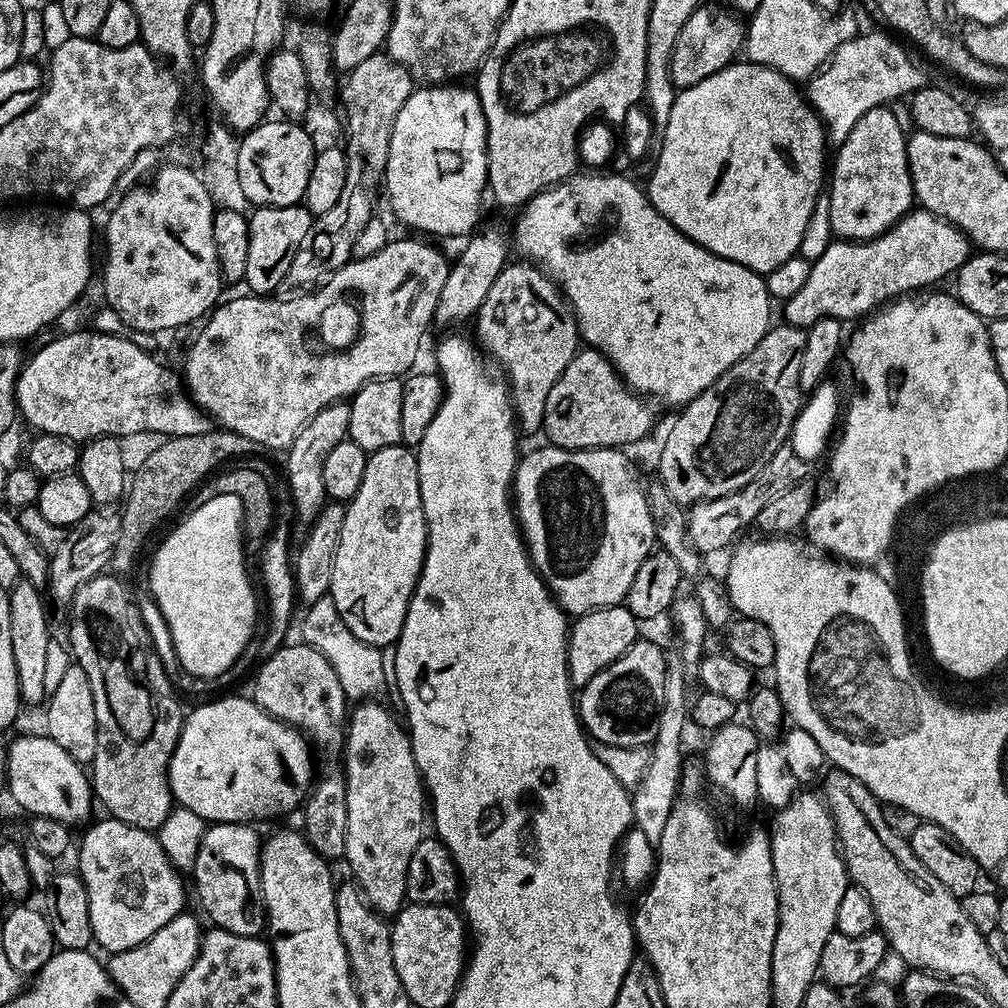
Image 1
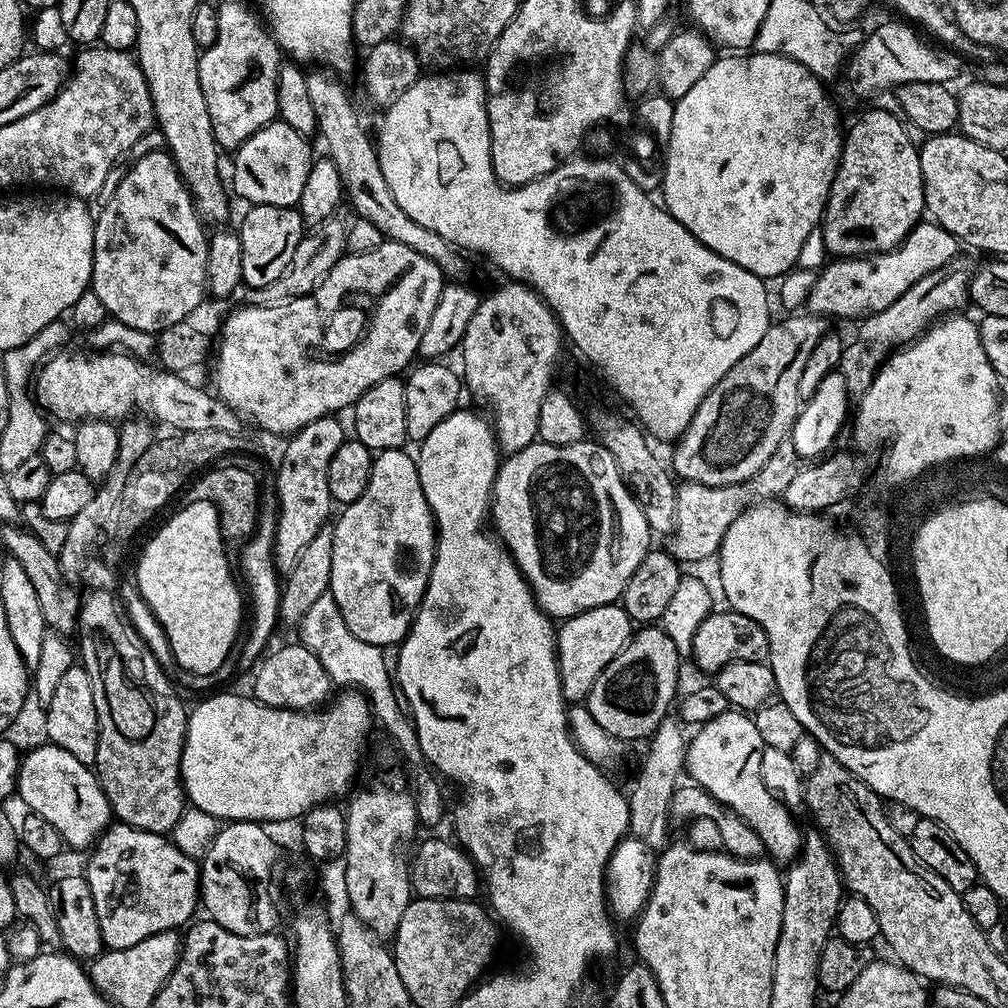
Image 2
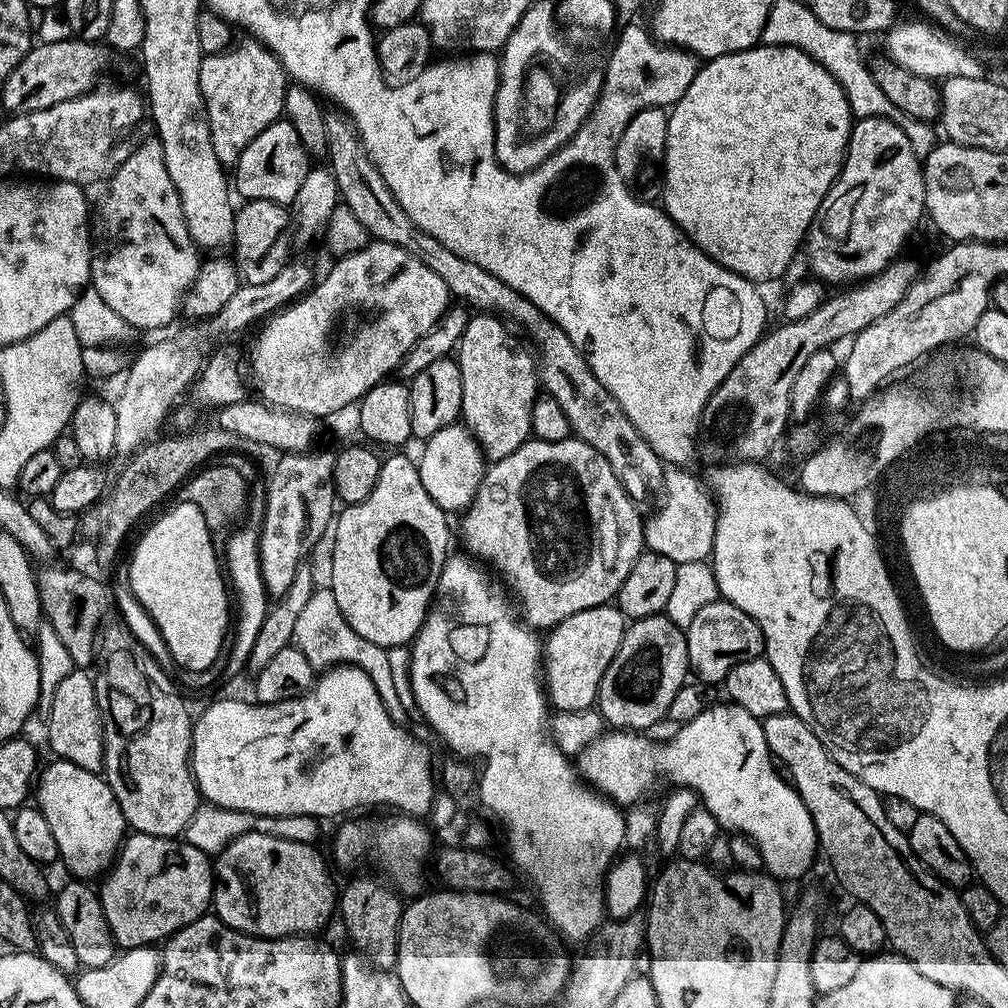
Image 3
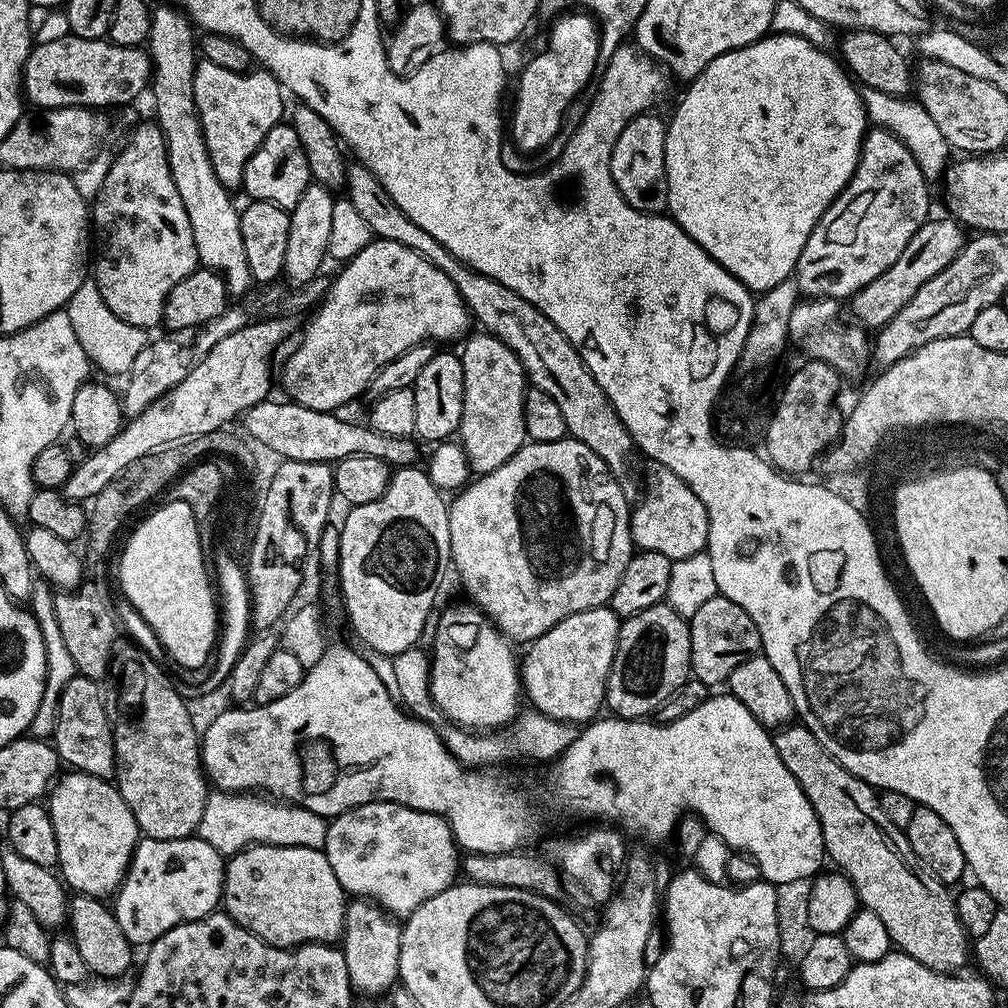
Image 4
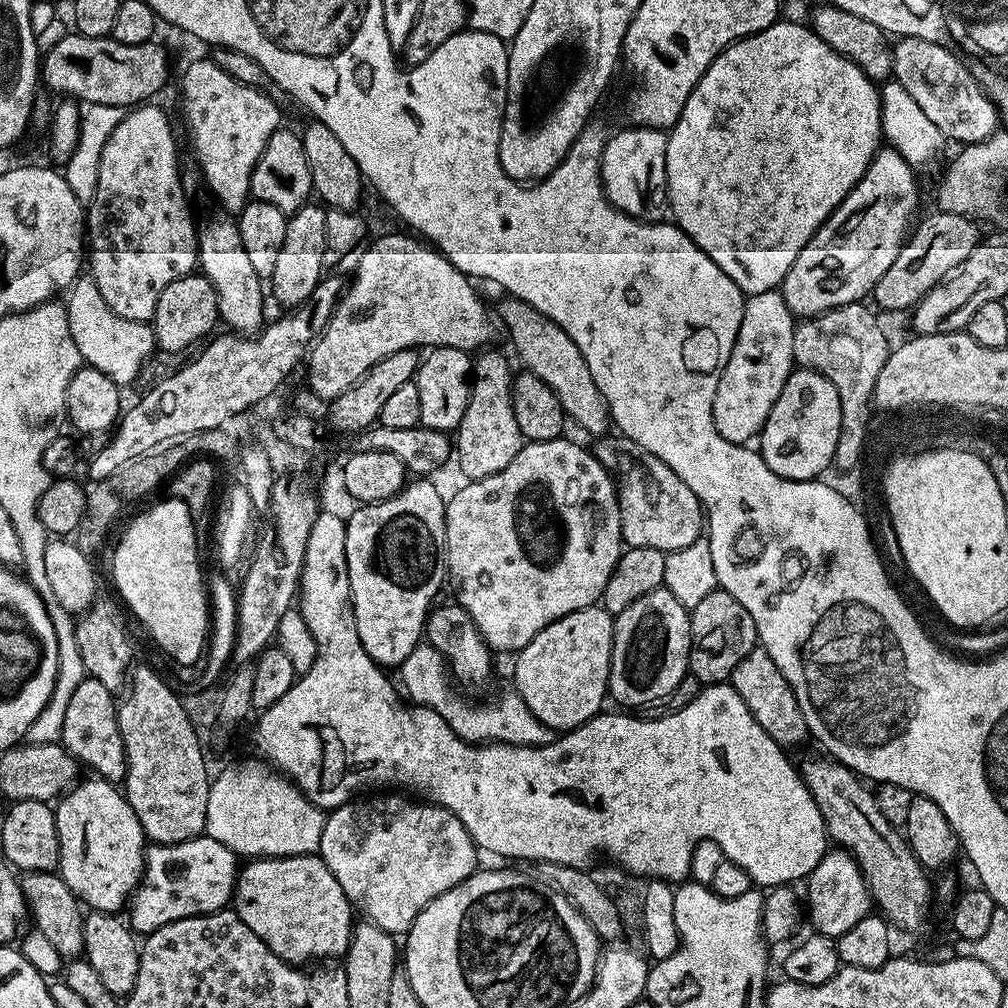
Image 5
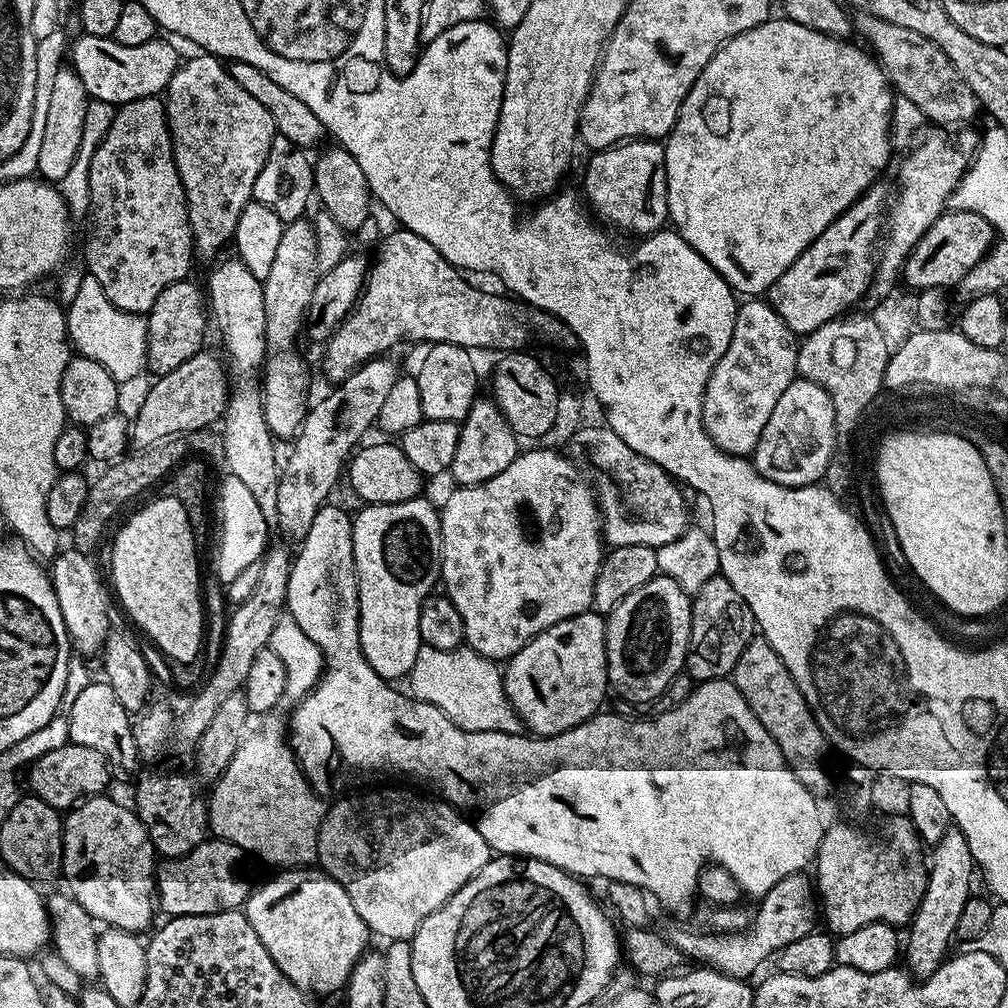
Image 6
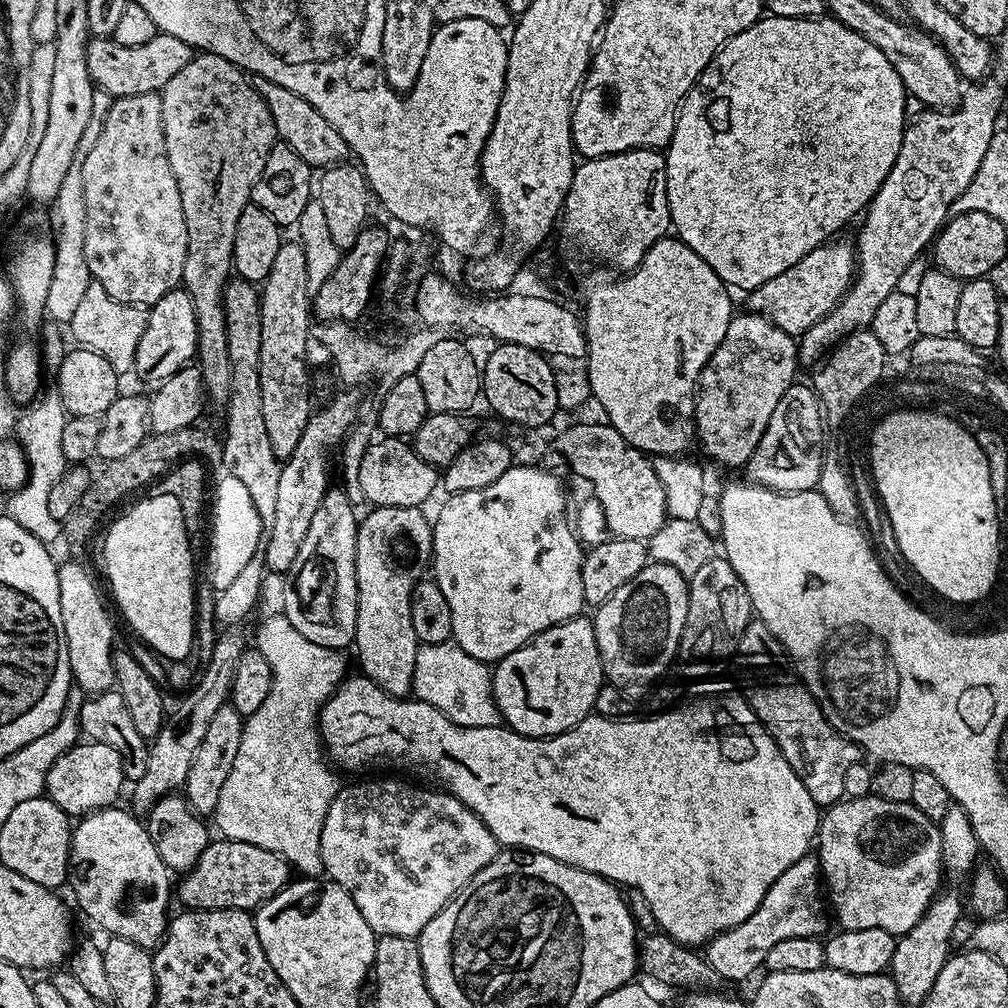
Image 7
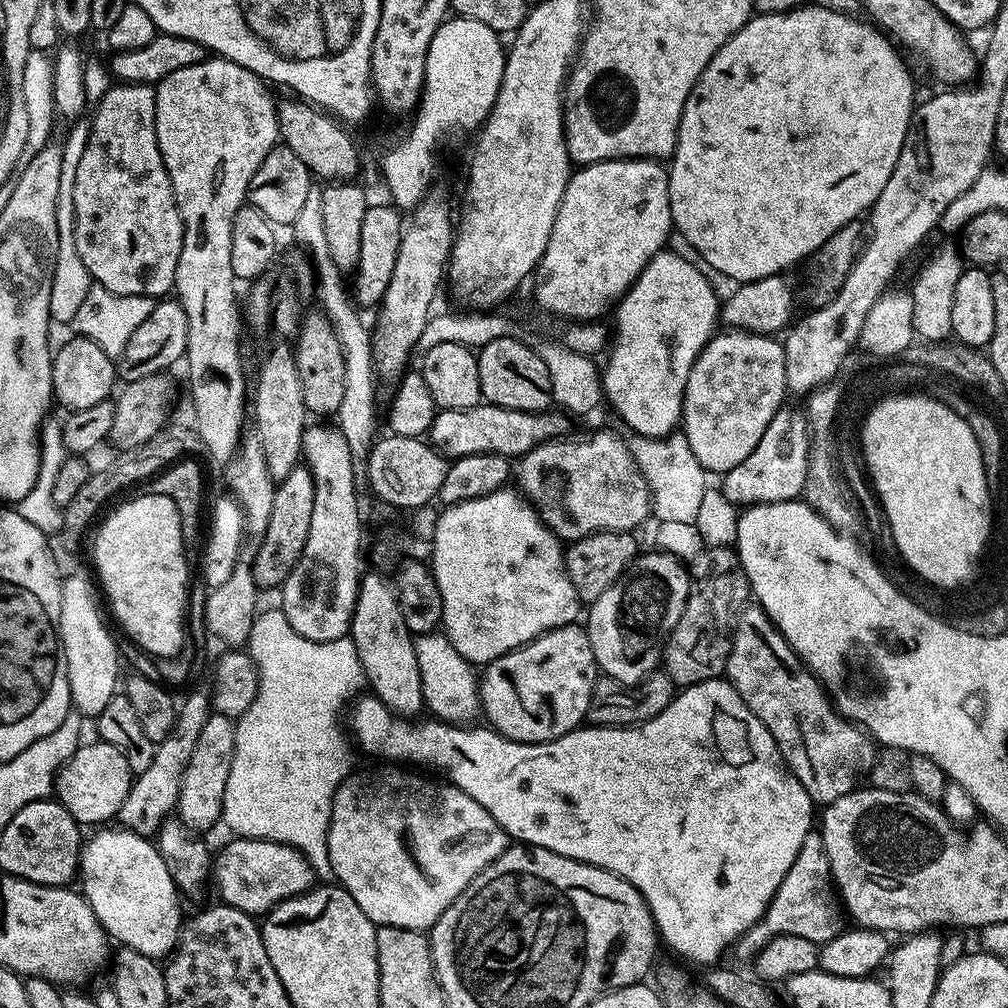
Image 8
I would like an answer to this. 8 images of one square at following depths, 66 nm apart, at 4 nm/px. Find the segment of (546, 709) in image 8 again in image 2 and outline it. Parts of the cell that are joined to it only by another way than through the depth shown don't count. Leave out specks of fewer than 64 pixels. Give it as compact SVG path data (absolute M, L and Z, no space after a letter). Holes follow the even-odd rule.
M619 603L586 610L559 625L556 634L556 665L560 667L560 689L564 692L565 701L580 702L587 697L588 691L598 678L598 674L602 674L602 670L606 670L606 666L610 666L610 662L614 662L616 655L628 645L628 639L631 638L633 631L634 622Z

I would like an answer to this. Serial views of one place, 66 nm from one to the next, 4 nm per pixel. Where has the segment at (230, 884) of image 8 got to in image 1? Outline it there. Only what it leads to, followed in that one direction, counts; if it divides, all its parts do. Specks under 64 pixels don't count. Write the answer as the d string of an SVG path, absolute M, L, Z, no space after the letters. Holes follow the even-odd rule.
M103 818L84 836L80 844L80 868L78 875L84 881L88 905L90 906L90 926L93 941L111 954L130 950L146 942L170 922L170 918L181 915L184 908L184 880L172 865L166 850L162 850L159 839L146 830L138 830L121 820Z

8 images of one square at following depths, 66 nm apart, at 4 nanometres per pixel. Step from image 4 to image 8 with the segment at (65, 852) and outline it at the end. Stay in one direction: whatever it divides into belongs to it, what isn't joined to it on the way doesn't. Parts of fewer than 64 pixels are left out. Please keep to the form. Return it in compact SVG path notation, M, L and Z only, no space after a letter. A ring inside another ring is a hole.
M104 826L93 832L96 833L89 840L87 837L80 849L78 872L81 877L84 875L82 895L85 902L90 906L90 910L94 910L100 927L117 945L138 950L138 954L146 954L154 961L163 961L176 951L176 943L180 941L182 896L174 878L170 878L170 870L166 870L166 862L162 862L159 848L149 837L131 832L129 828Z

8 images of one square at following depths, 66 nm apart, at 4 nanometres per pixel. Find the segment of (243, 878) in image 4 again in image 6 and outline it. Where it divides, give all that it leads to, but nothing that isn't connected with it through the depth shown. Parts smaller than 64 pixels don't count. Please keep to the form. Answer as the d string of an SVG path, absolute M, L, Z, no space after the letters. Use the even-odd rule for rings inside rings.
M297 866L277 872L280 873L273 880L249 891L248 899L242 905L245 918L250 926L254 926L254 934L262 938L266 954L274 958L278 970L282 970L282 974L286 974L294 986L316 998L325 998L331 992L343 993L357 962L370 948L366 922L358 918L358 910L354 910L350 894L346 894L346 890L342 890L342 886L327 872L312 866Z

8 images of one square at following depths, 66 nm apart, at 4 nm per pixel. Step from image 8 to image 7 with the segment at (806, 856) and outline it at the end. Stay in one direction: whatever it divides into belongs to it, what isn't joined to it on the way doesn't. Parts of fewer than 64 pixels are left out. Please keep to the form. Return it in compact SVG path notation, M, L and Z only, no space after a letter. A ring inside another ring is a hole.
M809 854L798 858L798 862L794 862L794 866L789 866L782 878L778 878L778 882L770 886L758 910L754 910L754 914L750 914L746 922L727 928L725 932L718 933L714 939L708 941L706 959L710 966L714 966L714 970L718 970L721 981L744 980L751 972L764 968L764 959L766 954L770 954L770 946L786 942L786 938L823 937L828 920L830 924L826 900L822 895L820 866L817 857Z

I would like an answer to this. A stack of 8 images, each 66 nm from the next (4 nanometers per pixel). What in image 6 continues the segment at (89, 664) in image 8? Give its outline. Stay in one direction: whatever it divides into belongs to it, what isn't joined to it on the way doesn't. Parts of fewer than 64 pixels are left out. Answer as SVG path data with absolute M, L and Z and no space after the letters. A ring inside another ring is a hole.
M64 550L51 561L50 579L52 591L58 598L58 606L62 610L64 625L73 649L76 648L81 657L89 658L101 651L108 638L108 592L100 581L100 572L92 565L91 555L75 550Z

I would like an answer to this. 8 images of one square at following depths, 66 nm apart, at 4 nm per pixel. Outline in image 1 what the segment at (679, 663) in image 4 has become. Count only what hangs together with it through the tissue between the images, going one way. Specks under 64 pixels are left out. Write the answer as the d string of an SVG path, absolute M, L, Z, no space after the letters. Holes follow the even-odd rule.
M644 638L637 639L636 643L632 644L626 650L626 654L622 654L622 658L618 658L610 666L606 666L606 670L602 670L598 674L594 674L594 678L590 678L590 682L582 689L578 696L578 715L580 723L586 729L587 735L591 737L596 744L609 744L610 746L626 747L626 748L647 748L653 743L656 735L658 734L658 726L656 723L659 720L660 704L663 702L663 686L666 681L668 660L664 652L652 640L644 640Z

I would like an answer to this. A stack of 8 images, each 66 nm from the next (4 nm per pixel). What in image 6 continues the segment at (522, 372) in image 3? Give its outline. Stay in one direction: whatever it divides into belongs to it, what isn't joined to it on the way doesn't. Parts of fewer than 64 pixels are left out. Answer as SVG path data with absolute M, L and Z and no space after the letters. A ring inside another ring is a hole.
M477 399L472 405L470 414L460 424L460 437L458 438L458 450L454 450L454 462L450 469L450 476L456 479L457 485L472 488L475 484L484 484L490 478L502 474L510 462L518 454L518 437L516 431L506 422L506 418L500 413L500 408L495 399Z

